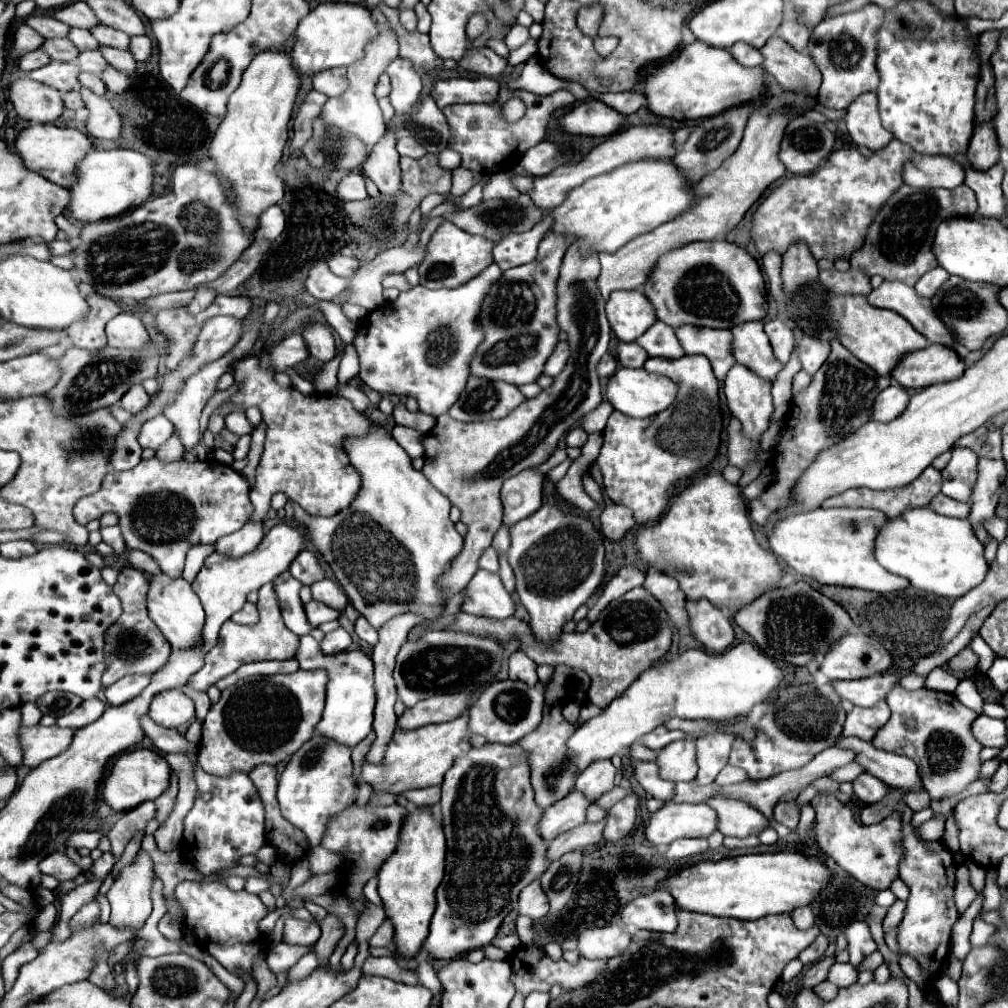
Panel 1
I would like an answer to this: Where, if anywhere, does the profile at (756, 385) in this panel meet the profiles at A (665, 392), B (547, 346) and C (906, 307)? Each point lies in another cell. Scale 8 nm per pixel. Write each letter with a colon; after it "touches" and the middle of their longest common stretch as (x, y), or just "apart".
A: apart
B: apart
C: apart

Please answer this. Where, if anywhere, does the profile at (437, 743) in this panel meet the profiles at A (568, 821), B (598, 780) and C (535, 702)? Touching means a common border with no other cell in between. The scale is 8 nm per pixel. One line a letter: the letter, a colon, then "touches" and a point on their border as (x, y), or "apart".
A: apart
B: apart
C: touches (467, 723)

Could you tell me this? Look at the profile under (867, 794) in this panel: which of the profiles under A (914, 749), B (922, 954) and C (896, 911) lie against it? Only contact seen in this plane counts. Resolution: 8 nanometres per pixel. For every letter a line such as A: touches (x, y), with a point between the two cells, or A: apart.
A: apart
B: touches (877, 800)
C: apart

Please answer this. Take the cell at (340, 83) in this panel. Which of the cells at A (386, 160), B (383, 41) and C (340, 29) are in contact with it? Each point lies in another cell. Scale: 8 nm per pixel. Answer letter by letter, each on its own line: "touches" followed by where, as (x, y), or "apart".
A: apart
B: touches (347, 86)
C: touches (329, 69)

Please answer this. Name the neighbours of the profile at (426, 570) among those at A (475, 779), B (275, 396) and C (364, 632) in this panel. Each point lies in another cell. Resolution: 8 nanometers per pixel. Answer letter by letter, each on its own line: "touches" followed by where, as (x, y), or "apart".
A: apart
B: touches (352, 466)
C: touches (369, 622)

